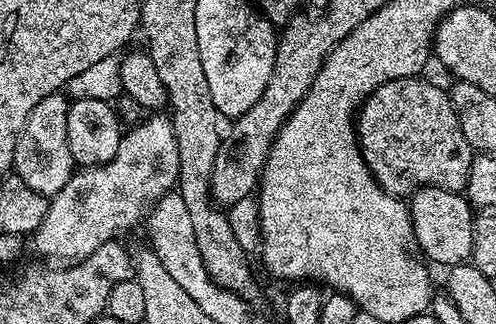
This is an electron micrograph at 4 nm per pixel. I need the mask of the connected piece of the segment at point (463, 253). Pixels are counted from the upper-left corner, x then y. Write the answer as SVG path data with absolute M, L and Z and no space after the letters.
M437 186L414 189L408 199L409 215L415 228L415 240L430 263L452 268L468 263L473 257L473 215L469 199L452 190L440 190Z

